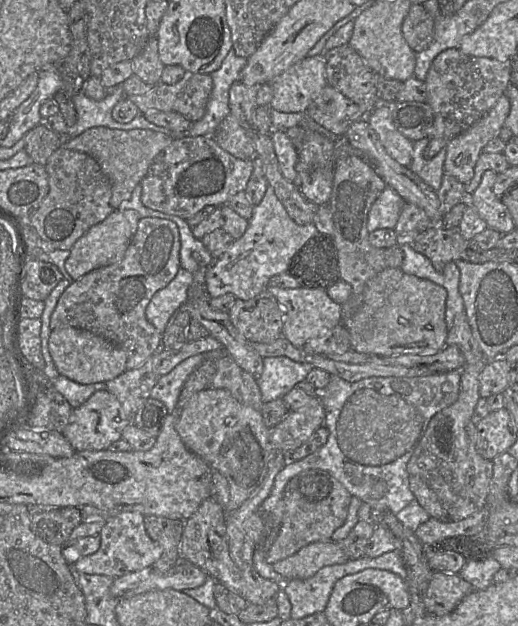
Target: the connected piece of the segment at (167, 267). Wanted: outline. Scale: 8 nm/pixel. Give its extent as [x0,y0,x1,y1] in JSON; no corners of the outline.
[50,218,181,370]

